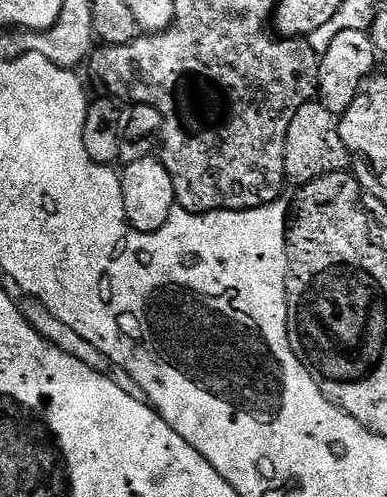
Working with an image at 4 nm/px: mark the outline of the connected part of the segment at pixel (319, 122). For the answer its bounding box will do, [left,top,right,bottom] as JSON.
[284,100,351,188]

